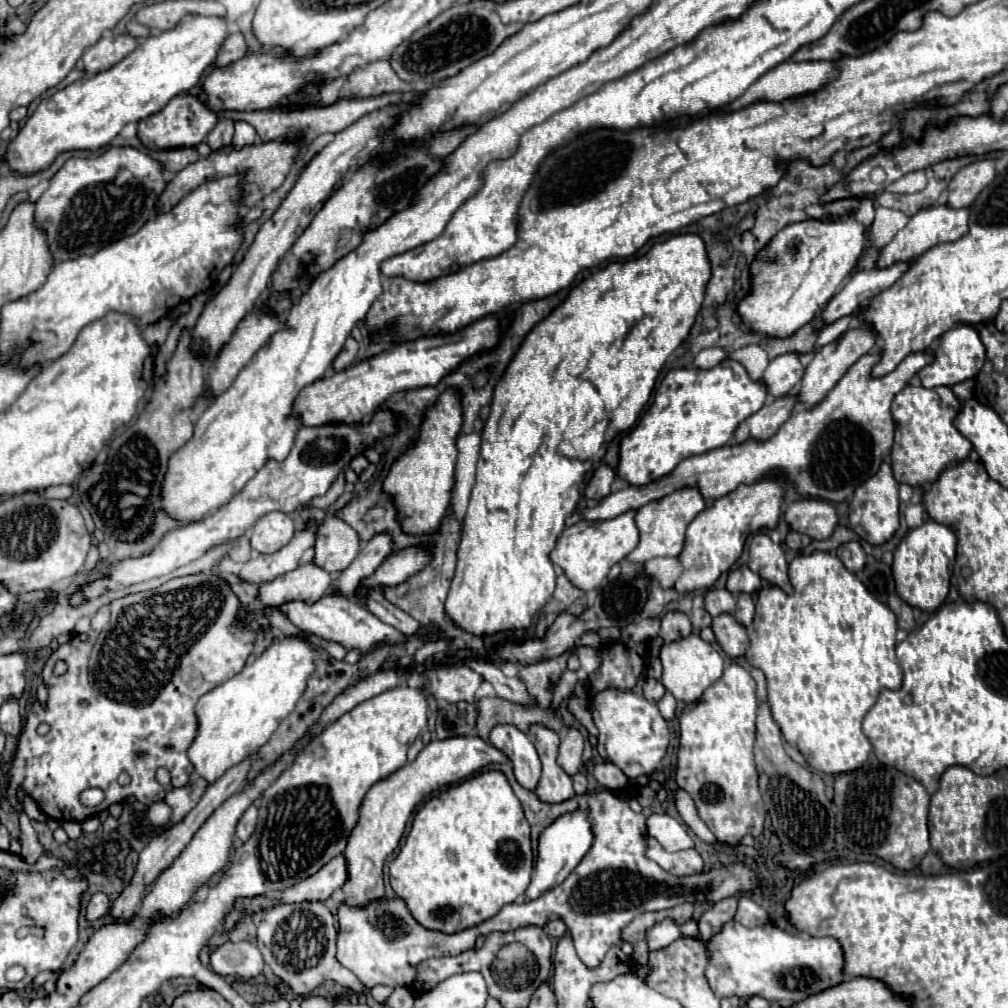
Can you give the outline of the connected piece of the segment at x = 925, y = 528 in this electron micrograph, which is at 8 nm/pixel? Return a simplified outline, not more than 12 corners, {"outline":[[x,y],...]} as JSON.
{"outline":[[925,521],[895,549],[895,587],[921,611],[949,593],[955,533]]}

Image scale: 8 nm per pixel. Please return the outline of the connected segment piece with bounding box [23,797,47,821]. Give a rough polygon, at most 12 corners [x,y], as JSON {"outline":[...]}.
{"outline":[[31,797],[23,807],[31,819],[47,821],[47,815],[37,807]]}

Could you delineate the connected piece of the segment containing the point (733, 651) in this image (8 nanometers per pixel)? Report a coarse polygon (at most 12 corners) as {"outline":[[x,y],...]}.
{"outline":[[731,613],[713,619],[717,643],[729,657],[749,647],[745,627]]}

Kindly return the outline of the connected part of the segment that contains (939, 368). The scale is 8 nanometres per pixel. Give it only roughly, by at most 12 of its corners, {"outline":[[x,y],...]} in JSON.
{"outline":[[977,329],[941,337],[935,361],[917,375],[923,387],[975,377],[985,361]]}

